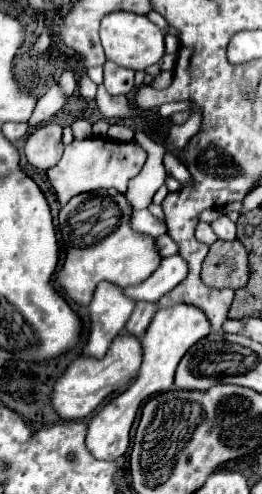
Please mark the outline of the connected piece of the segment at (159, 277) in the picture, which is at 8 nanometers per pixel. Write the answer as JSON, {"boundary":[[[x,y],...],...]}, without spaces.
{"boundary":[[[176,254],[170,258],[162,258],[162,264],[150,278],[146,278],[146,282],[126,288],[124,294],[136,302],[140,302],[140,300],[156,302],[164,294],[168,294],[174,286],[178,286],[186,278],[186,274],[188,274],[188,264],[182,256]]]}

